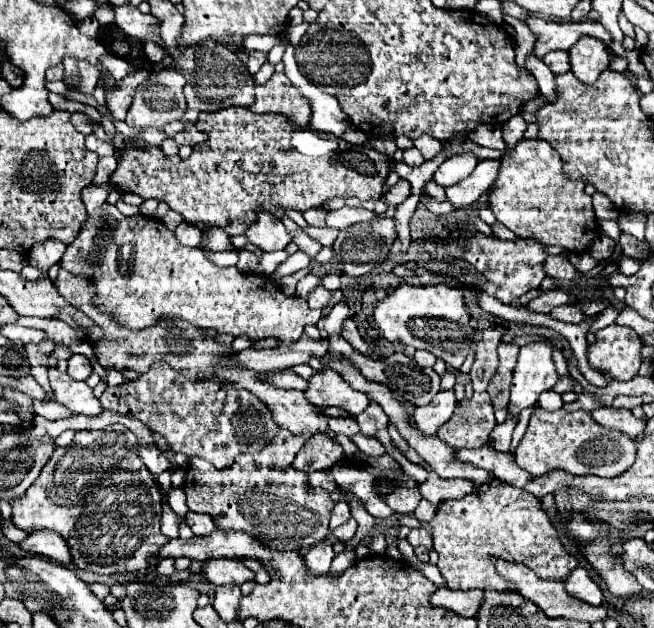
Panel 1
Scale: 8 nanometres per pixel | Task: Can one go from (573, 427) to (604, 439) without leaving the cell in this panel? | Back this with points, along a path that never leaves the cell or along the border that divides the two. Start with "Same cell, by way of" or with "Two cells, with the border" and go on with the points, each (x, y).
Same cell, by way of (589, 433)

